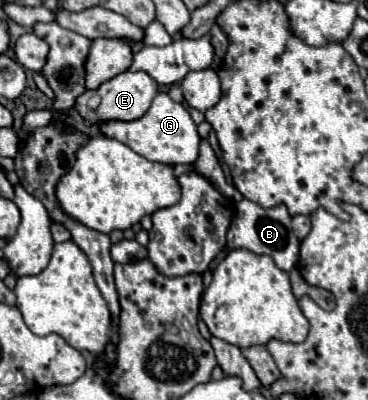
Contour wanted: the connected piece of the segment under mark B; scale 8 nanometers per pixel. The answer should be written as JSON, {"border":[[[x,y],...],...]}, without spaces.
{"border":[[[242,199],[236,205],[236,217],[228,229],[228,247],[244,247],[256,255],[268,255],[274,259],[276,267],[282,271],[292,271],[294,267],[294,257],[296,257],[296,265],[298,265],[298,247],[300,241],[298,237],[294,237],[292,225],[290,225],[290,215],[286,205],[276,205],[270,209],[260,207],[258,203],[250,201],[250,199]]]}

